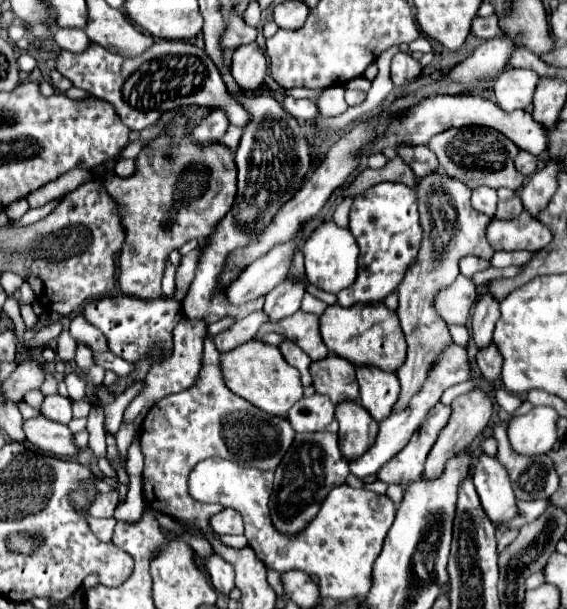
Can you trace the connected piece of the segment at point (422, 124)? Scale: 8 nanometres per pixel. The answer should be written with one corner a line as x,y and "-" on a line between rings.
438,95
438,97
432,97
432,99
426,99
422,101
420,105
408,109
404,115
400,117
394,117
386,129
386,135
384,139
380,139
378,143
374,143
370,149
364,151
364,157
368,157
370,153
378,153
386,147
396,147
396,145
428,145
428,141
450,129
450,127
464,127
464,125
484,125
484,127
492,127
496,131
500,131
502,135
506,135
512,143
516,143
518,149
522,151
528,151
532,155
540,155
548,149
548,129
534,121
532,113
526,113
526,111
512,111
512,113
506,113
502,111
496,103
492,103
490,99
484,99
484,97
478,97
478,95
458,95
458,97
452,97
452,95

